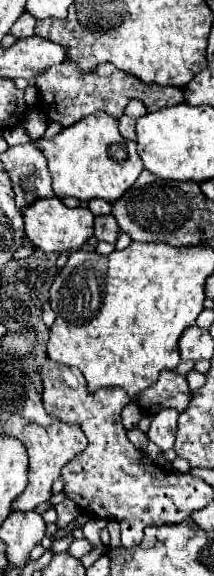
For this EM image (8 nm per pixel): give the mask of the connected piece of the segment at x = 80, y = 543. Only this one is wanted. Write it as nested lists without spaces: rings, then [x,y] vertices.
[[[83,538],[83,540],[73,540],[67,552],[69,552],[71,556],[77,556],[77,558],[81,558],[81,556],[85,556],[85,554],[87,554],[91,548],[93,548],[93,546],[91,546],[91,542]]]

